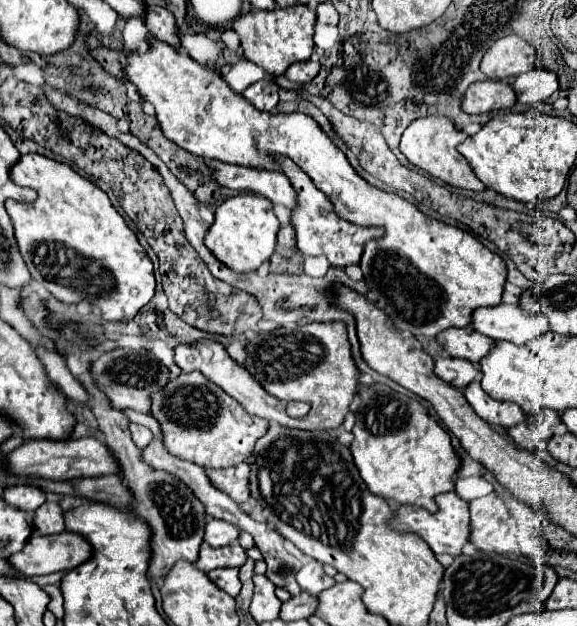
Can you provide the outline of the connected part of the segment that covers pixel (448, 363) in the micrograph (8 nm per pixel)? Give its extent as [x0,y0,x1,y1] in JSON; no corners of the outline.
[435,356,477,390]

